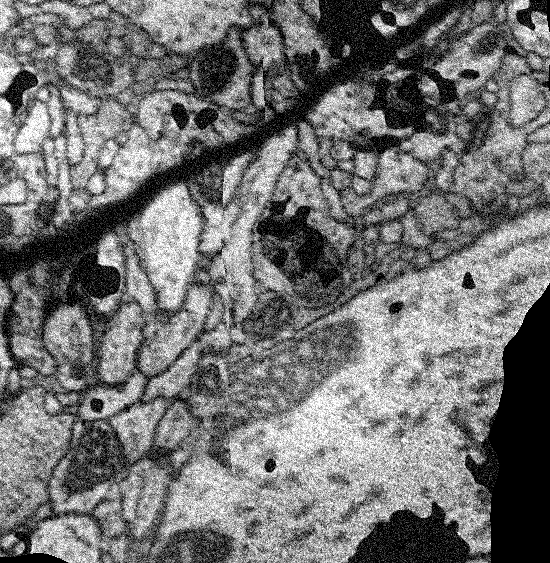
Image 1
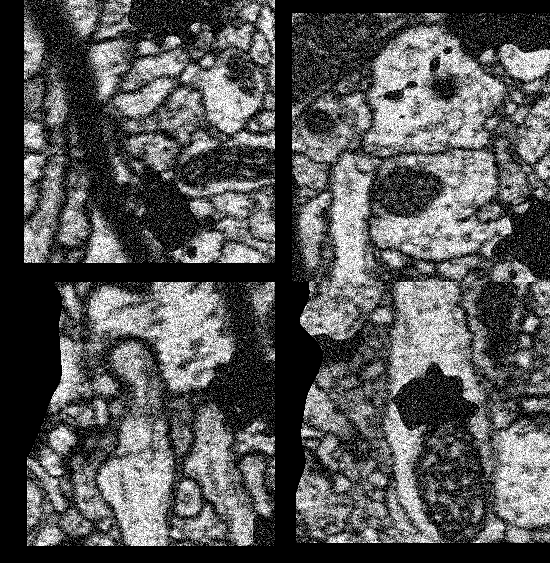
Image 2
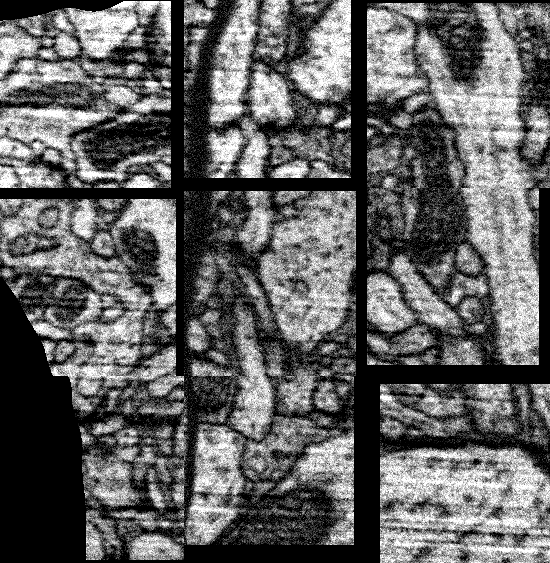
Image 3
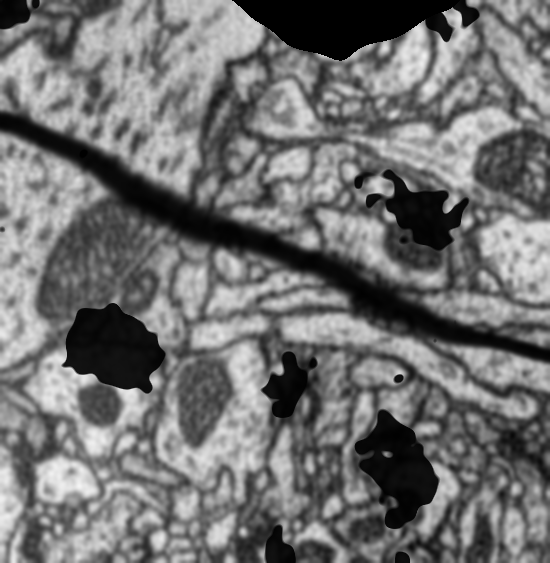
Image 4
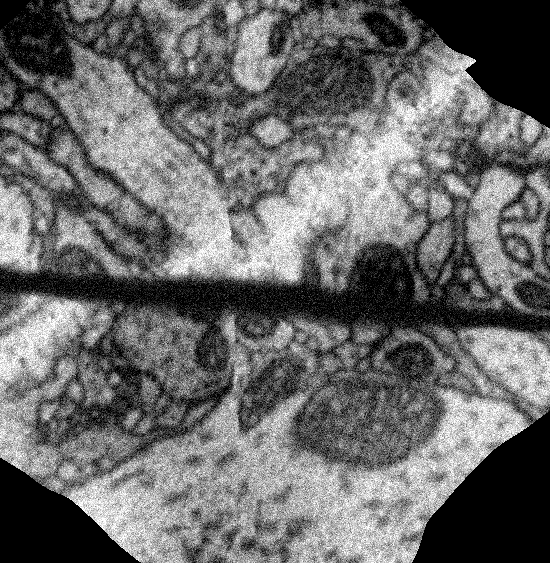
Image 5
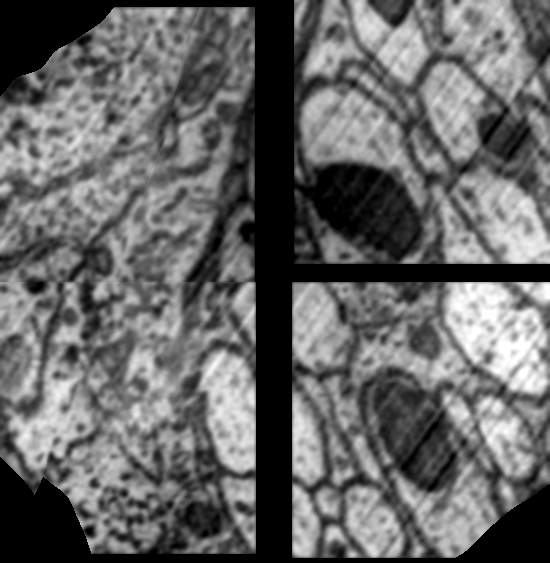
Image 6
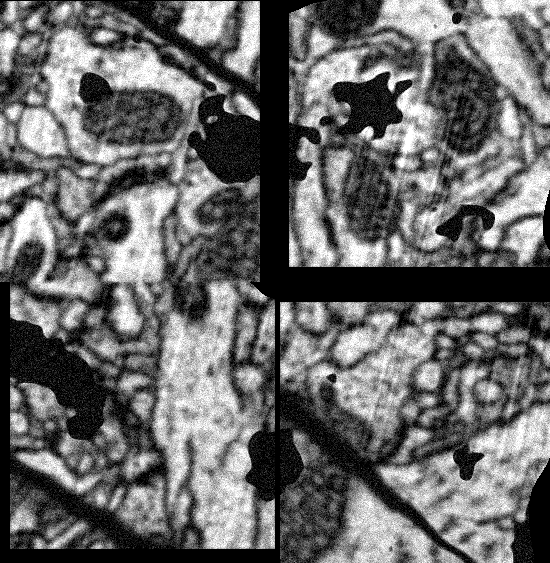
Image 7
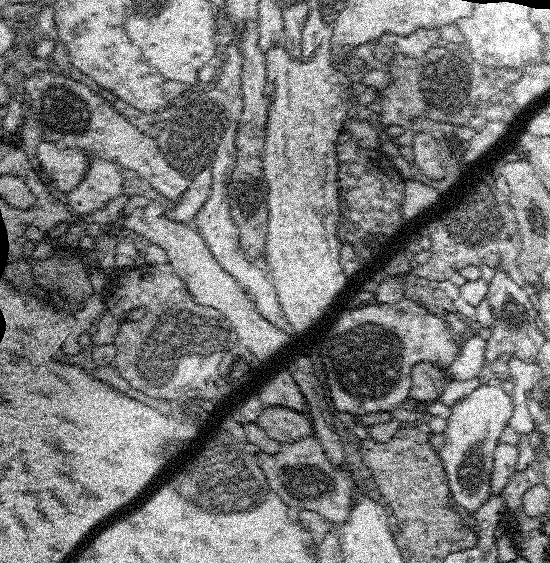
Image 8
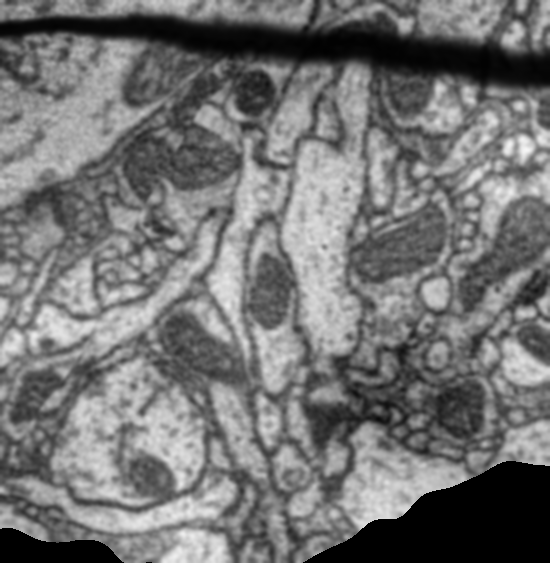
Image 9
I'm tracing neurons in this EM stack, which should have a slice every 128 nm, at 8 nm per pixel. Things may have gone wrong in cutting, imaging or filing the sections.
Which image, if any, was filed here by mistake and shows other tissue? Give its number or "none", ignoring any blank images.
6

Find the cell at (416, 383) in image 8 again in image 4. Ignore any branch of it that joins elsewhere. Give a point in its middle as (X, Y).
(186, 506)

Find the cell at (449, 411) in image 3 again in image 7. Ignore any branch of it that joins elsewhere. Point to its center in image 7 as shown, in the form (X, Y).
(376, 389)

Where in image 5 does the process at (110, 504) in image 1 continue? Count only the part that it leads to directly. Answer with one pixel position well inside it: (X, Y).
(463, 384)

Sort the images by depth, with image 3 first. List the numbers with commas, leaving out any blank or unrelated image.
3, 2, 4, 7, 5, 8, 9, 1

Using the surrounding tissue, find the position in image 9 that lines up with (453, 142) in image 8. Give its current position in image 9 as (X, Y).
(467, 362)

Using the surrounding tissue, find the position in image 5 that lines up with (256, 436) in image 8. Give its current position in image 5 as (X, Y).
(374, 353)

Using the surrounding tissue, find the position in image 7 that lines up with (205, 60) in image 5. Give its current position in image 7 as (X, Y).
(86, 460)

